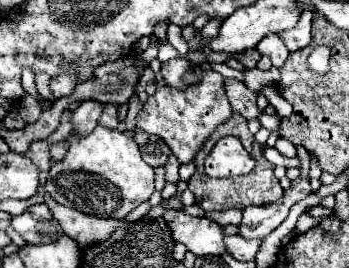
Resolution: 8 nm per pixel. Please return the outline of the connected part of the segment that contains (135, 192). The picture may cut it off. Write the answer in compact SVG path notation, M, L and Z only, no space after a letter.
M96 126L86 138L72 138L70 148L64 156L62 162L52 162L50 168L50 178L44 184L44 190L62 206L80 210L90 216L100 216L100 218L126 218L136 206L142 202L150 200L154 192L154 170L148 166L138 150L138 144L128 138L126 134L118 130L108 130L102 126Z

